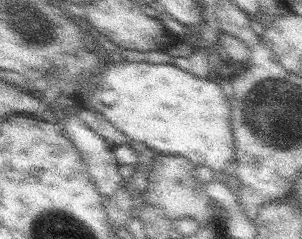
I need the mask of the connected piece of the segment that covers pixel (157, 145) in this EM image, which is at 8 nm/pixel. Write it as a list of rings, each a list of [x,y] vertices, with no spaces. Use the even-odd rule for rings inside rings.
[[[125,58],[125,62],[105,60],[103,72],[97,74],[93,86],[81,94],[79,100],[83,100],[87,108],[103,114],[127,138],[147,144],[149,150],[167,156],[185,156],[195,170],[207,166],[213,174],[227,174],[233,168],[235,142],[231,126],[231,102],[223,96],[219,86],[221,82],[217,82],[215,76],[199,78],[173,64],[147,64]]]

